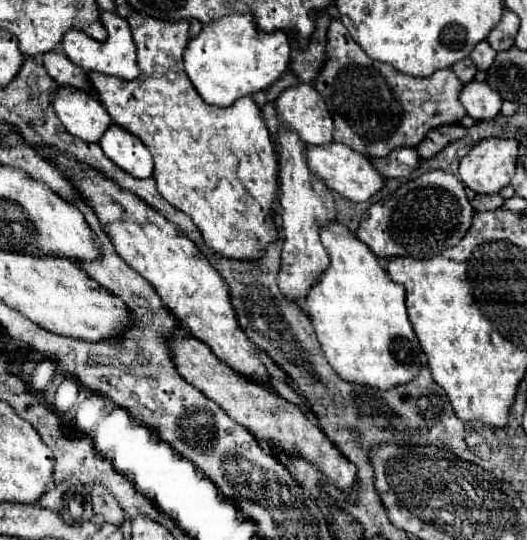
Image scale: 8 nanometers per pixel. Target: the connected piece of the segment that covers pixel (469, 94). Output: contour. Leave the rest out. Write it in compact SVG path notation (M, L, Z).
M468 82L460 92L460 104L474 120L490 120L500 114L502 98L484 82Z

